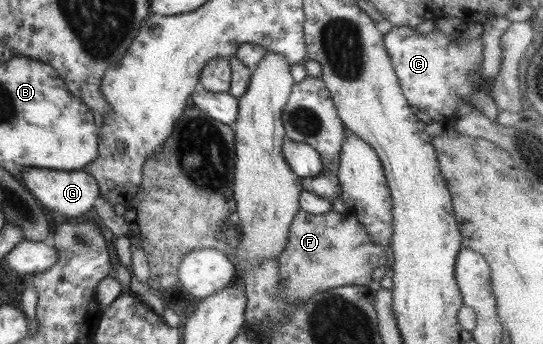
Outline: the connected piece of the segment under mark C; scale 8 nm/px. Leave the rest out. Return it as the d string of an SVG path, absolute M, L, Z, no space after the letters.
M404 26L393 27L383 39L414 115L426 124L456 117L460 101L469 101L472 97L472 71L482 71L482 38L464 38L464 32L458 29L450 34L437 28L426 34L417 34L415 28Z

